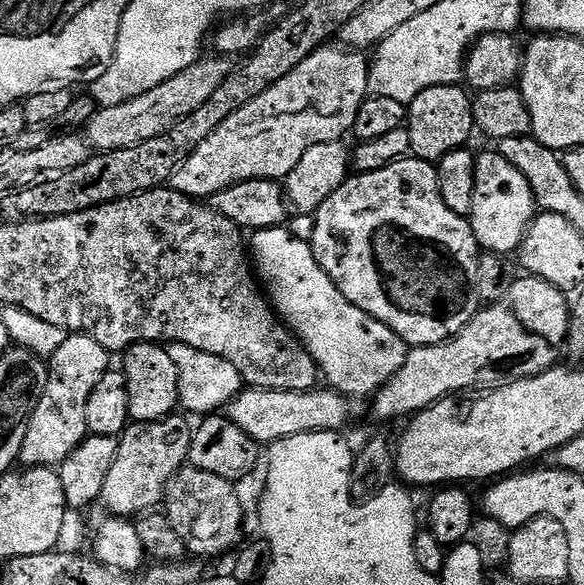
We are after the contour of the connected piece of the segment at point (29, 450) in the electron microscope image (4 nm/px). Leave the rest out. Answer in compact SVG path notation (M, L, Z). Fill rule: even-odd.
M69 334L63 340L63 345L47 359L49 375L47 376L45 391L42 392L40 400L37 401L37 406L27 424L27 432L23 436L23 448L19 459L22 467L60 467L61 462L67 460L67 456L71 456L71 452L75 452L75 448L79 448L81 441L89 434L87 428L87 396L91 396L95 384L99 384L99 380L103 380L103 376L111 368L109 358L111 358L110 351L105 350L103 344L99 344L99 340L91 340L91 336L86 334Z

